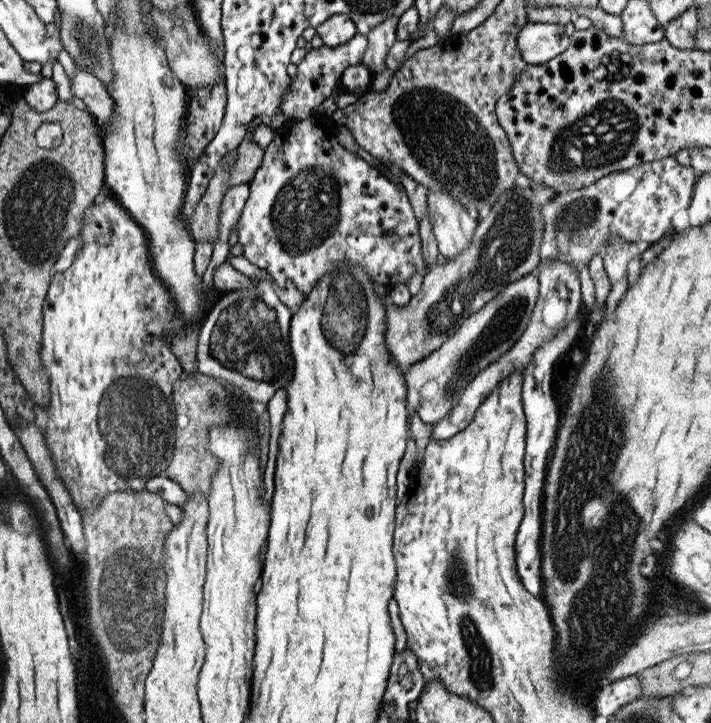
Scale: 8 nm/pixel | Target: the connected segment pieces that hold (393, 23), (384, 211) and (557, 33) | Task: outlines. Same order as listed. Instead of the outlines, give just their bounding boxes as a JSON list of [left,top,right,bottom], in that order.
[[361,17,400,76],[238,112,430,295],[518,23,570,64]]

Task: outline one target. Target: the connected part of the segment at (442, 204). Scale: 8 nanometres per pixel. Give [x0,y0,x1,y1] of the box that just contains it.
[427,190,479,260]

